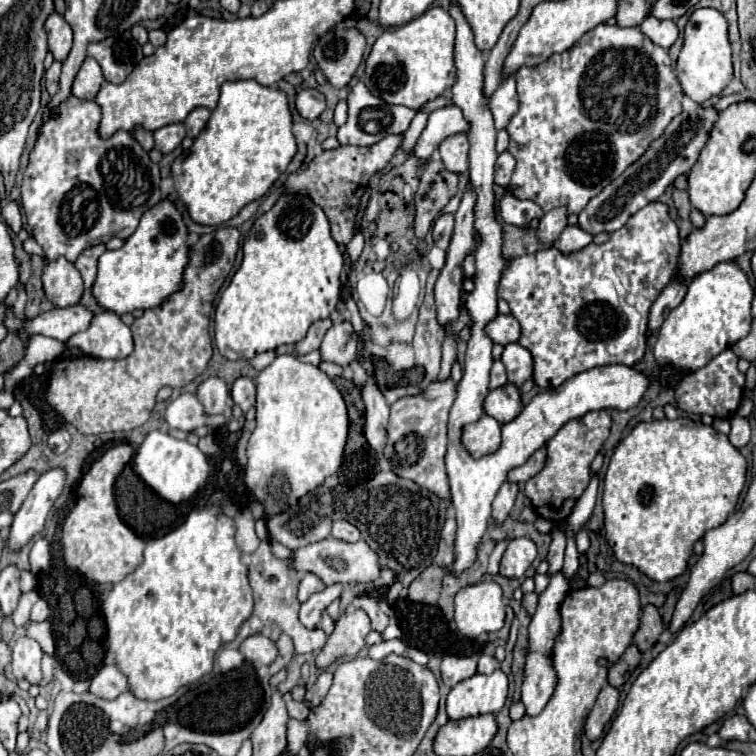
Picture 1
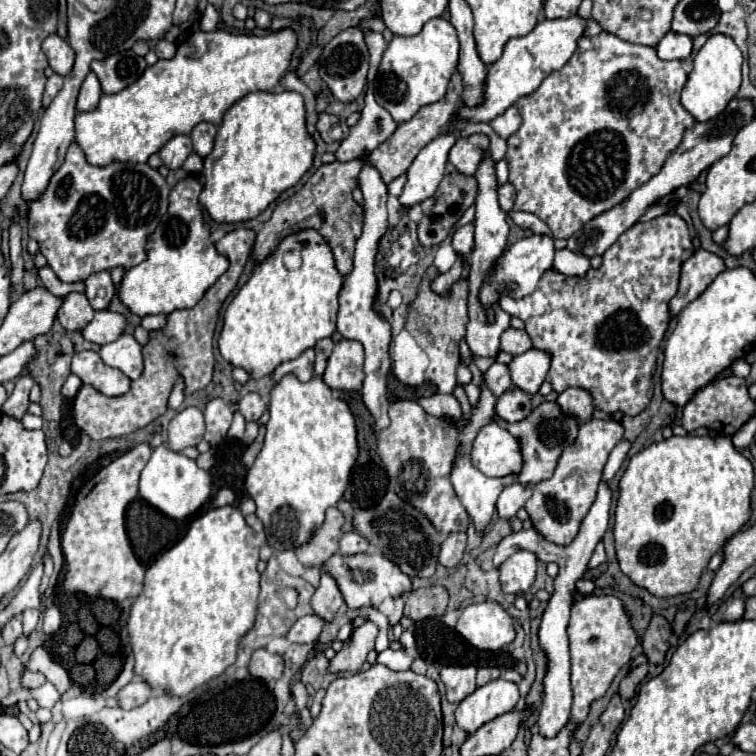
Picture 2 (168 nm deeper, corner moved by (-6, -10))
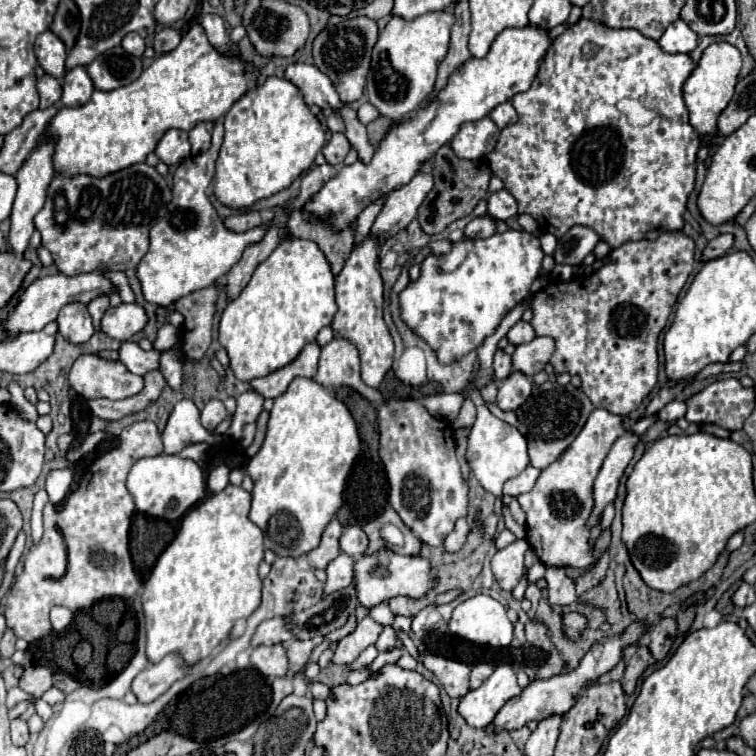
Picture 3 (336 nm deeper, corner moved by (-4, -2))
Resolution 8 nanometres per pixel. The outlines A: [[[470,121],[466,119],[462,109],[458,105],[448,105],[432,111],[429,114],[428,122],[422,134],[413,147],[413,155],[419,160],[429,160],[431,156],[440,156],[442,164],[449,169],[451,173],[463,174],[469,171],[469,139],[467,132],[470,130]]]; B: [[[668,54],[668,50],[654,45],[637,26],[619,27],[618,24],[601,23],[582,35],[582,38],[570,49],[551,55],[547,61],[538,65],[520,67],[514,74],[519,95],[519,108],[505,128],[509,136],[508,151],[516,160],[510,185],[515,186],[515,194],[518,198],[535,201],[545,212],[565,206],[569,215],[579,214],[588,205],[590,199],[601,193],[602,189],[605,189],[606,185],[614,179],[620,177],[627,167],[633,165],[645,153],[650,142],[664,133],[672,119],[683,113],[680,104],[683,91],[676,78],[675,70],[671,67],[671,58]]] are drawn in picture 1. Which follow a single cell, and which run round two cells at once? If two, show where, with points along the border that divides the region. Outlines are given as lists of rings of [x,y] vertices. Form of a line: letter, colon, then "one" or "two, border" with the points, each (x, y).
A: two, border (466, 134), (464, 132), (451, 134), (438, 145), (437, 153)
B: one

